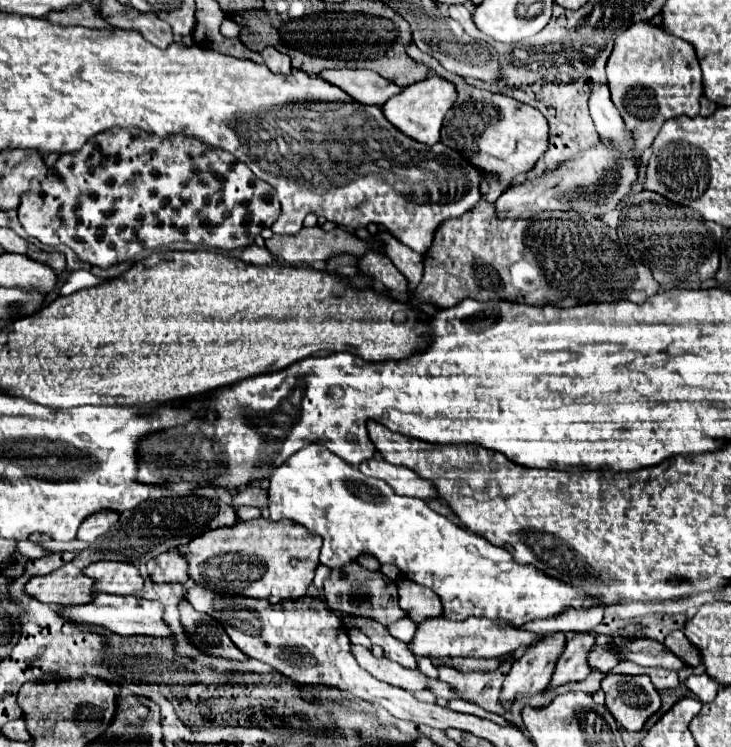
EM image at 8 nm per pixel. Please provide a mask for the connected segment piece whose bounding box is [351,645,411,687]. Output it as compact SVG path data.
M351 645L351 653L353 653L353 657L357 659L357 663L367 671L367 673L371 673L375 679L379 679L379 681L385 681L385 683L391 683L391 685L397 685L399 687L399 675L409 675L411 671L409 669L405 669L405 667L401 667L399 663L395 663L395 661L389 661L389 659L377 659L377 657L373 657L373 653L371 651L367 651L365 647L361 647L361 645Z

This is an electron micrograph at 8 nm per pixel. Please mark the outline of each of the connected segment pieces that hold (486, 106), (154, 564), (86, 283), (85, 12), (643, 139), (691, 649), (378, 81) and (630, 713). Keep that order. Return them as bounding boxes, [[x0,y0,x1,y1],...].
[[407,43,547,203],[147,551,189,583],[63,269,107,295],[45,1,111,29],[607,19,703,153],[663,631,701,667],[321,69,401,105],[601,673,661,731]]

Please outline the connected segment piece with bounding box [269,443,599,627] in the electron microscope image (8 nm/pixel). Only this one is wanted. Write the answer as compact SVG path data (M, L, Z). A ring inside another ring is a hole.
M309 443L307 447L293 453L283 465L273 469L269 483L271 519L293 519L295 523L303 525L309 533L319 535L323 539L323 565L343 567L365 553L377 557L381 565L397 565L405 579L429 587L437 593L443 605L445 619L463 621L467 617L485 617L497 623L507 623L511 627L521 627L523 623L535 619L551 619L569 611L575 599L589 601L593 605L599 603L597 595L589 595L581 587L549 577L535 565L517 563L513 559L513 547L491 545L483 537L477 537L475 533L469 533L447 517L431 511L425 501L397 495L385 481L365 477L361 471L357 471L357 467L345 463L321 443Z

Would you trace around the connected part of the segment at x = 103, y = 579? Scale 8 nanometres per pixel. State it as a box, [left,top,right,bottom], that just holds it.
[85,561,143,595]

